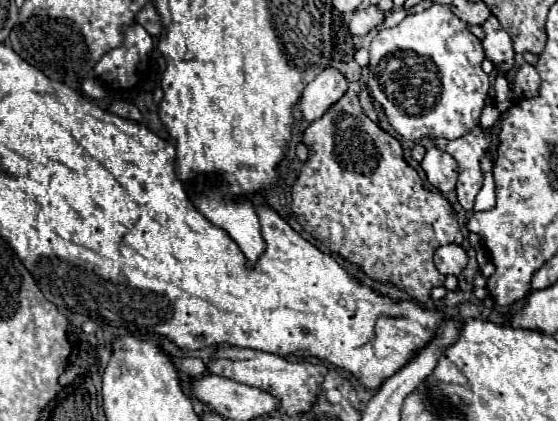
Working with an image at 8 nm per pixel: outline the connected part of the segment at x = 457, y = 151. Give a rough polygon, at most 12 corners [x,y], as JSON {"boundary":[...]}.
{"boundary":[[472,133],[432,143],[458,161],[456,193],[470,211],[482,187],[480,155],[492,133]]}

